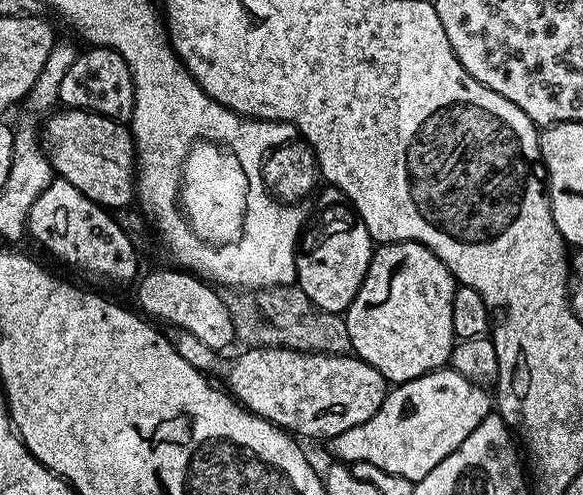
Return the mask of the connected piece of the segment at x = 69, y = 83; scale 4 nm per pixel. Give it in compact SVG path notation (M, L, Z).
M87 47L75 58L73 67L65 75L59 92L59 105L68 109L84 109L100 113L115 121L130 122L135 106L135 84L129 63L115 49Z

